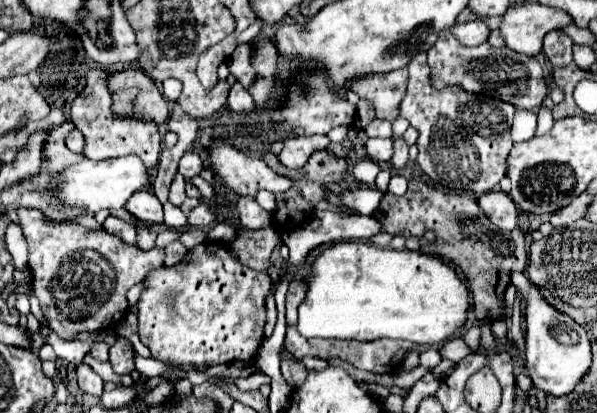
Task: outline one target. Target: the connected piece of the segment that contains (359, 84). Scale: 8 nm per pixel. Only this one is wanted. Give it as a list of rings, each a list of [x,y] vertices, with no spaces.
[[[399,68],[393,72],[377,74],[377,76],[355,76],[347,80],[347,88],[357,92],[361,98],[367,98],[377,108],[377,118],[395,120],[399,116],[401,100],[407,92],[407,68]]]

